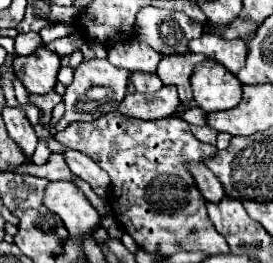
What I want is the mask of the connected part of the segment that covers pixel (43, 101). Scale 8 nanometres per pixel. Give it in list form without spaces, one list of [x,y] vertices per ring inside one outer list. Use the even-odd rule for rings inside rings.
[[[52,91],[52,93],[48,93],[48,95],[28,95],[28,99],[30,99],[30,103],[36,105],[36,107],[40,109],[40,113],[42,113],[42,115],[40,115],[40,125],[48,125],[48,123],[50,123],[54,105],[62,101],[56,91]]]

